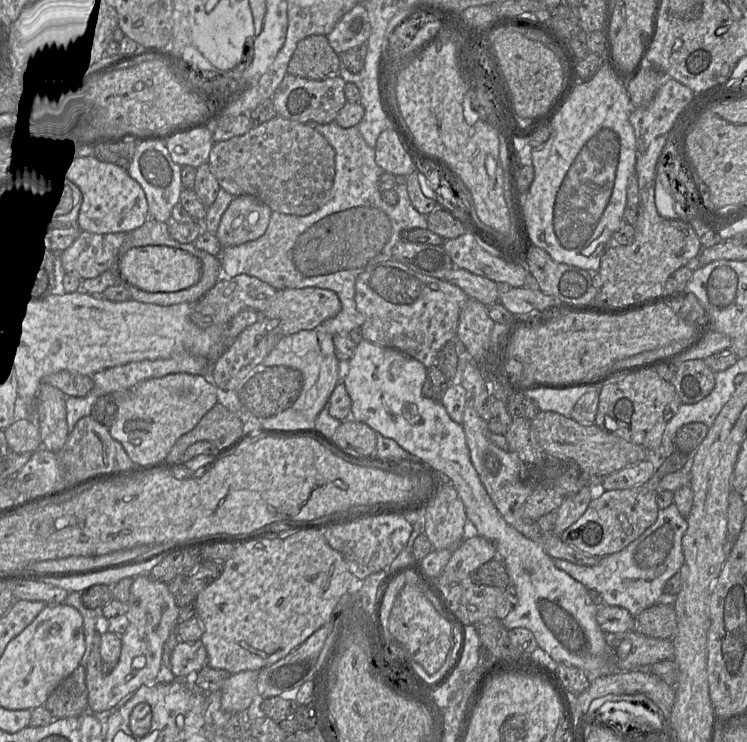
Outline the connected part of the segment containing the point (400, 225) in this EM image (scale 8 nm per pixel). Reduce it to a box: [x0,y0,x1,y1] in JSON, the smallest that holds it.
[216,121,427,335]

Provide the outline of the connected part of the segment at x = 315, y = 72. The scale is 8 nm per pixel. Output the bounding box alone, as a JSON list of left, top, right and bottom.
[288,35,341,80]

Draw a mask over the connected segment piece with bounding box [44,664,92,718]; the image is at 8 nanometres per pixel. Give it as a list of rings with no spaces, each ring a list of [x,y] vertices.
[[[81,664],[49,695],[44,707],[55,718],[78,717],[89,711],[86,669]]]

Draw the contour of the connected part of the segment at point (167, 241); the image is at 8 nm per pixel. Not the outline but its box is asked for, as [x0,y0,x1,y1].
[118,218,181,262]

